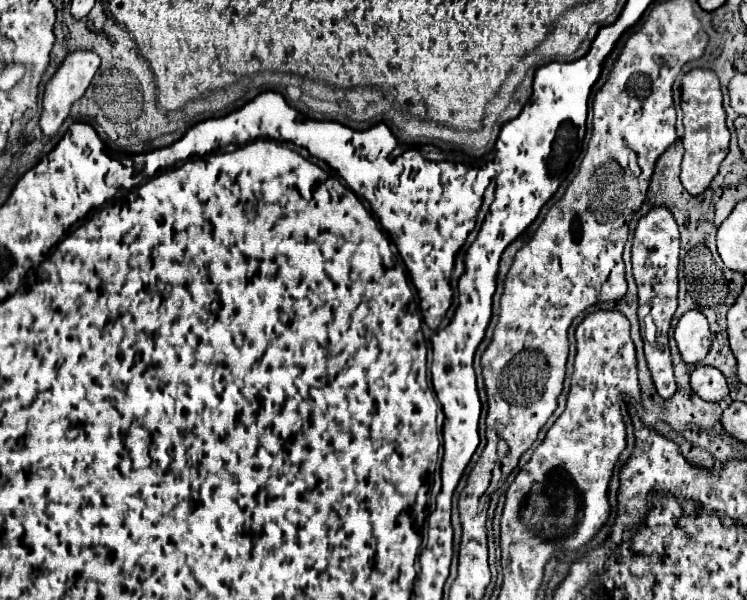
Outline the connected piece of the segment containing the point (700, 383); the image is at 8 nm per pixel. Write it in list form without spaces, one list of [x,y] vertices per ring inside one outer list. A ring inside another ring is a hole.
[[[698,366],[690,376],[692,390],[706,402],[720,402],[728,396],[728,384],[720,370],[712,366]]]

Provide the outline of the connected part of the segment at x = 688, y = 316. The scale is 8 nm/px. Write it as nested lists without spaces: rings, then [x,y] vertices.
[[[698,310],[686,312],[678,320],[674,338],[676,338],[678,350],[682,354],[682,360],[686,364],[702,362],[710,350],[710,340],[712,340],[706,316]]]

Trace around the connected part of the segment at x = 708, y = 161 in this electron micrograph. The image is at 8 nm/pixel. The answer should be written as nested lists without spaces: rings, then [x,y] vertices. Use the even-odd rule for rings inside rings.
[[[694,68],[690,70],[684,80],[682,80],[682,112],[684,112],[684,160],[682,160],[682,174],[680,182],[682,186],[692,194],[698,196],[702,194],[712,178],[718,174],[720,162],[728,154],[728,142],[730,142],[730,132],[726,128],[726,112],[722,108],[722,92],[718,78],[712,70],[702,70]]]

